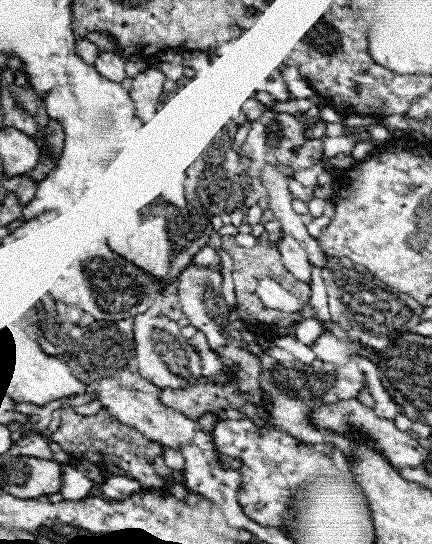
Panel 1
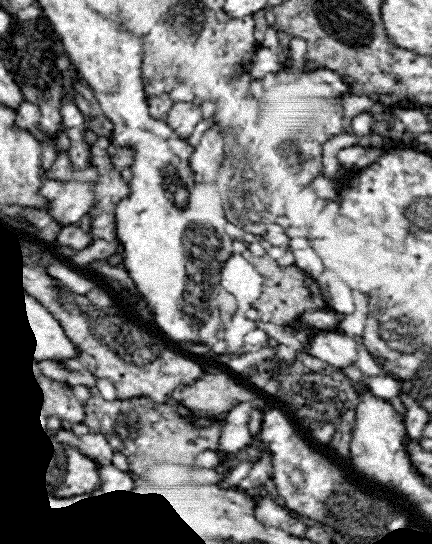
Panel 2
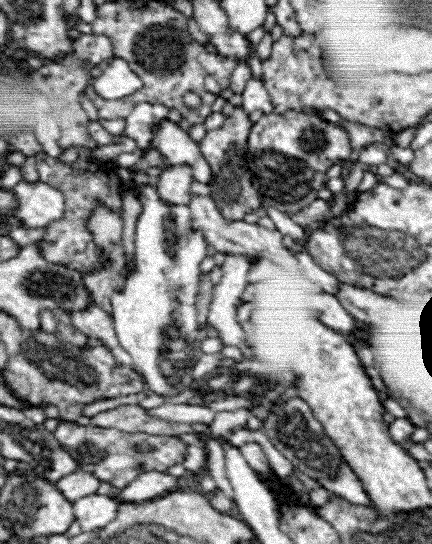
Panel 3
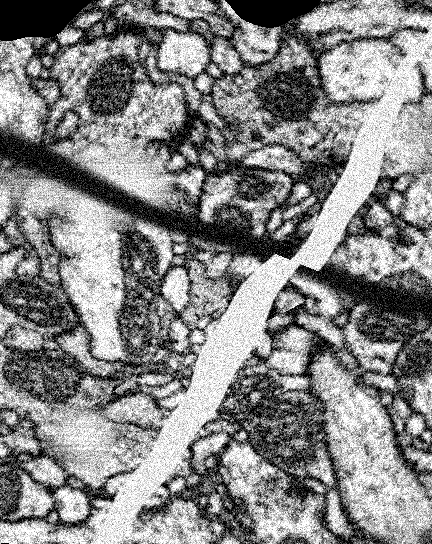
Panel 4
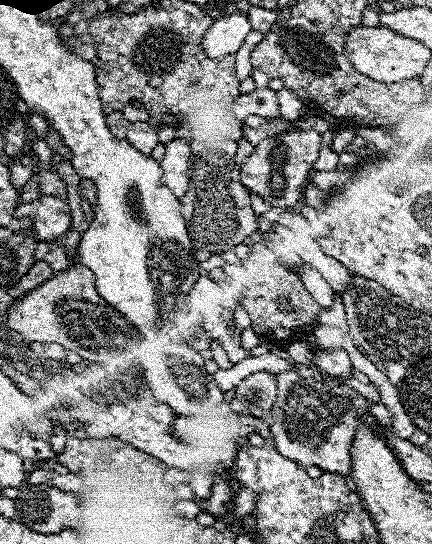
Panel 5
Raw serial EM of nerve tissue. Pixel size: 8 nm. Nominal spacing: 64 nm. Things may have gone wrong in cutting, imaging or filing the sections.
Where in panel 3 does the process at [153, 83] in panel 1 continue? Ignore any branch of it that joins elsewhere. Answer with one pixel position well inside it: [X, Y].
[174, 188]

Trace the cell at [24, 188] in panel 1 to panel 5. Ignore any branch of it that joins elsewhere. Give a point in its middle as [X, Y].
[55, 255]

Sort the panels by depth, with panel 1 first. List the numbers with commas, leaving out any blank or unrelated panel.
1, 5, 2, 4, 3

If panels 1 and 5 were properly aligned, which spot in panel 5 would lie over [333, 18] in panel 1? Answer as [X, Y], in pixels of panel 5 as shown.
[321, 35]

